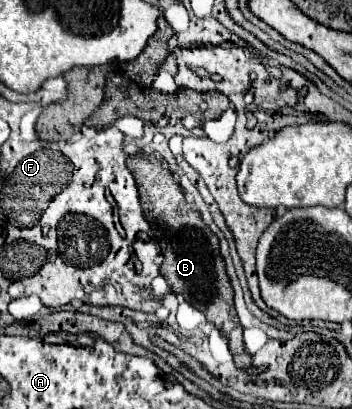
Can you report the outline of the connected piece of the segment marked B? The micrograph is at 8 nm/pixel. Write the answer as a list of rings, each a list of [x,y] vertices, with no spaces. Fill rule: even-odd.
[[[132,155],[126,159],[126,167],[132,171],[136,179],[142,207],[154,205],[152,211],[146,209],[146,219],[150,223],[152,237],[158,241],[162,249],[164,263],[160,267],[160,273],[164,275],[170,289],[176,295],[184,297],[184,301],[200,309],[206,315],[206,319],[214,323],[218,329],[228,319],[236,321],[236,311],[232,307],[232,287],[224,269],[224,259],[220,257],[218,237],[208,229],[200,213],[184,201],[180,185],[154,155]]]

